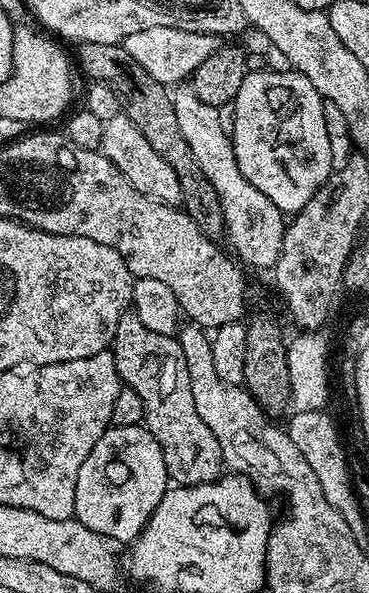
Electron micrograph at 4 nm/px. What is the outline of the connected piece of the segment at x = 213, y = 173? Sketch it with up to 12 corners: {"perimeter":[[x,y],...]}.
{"perimeter":[[189,85],[171,100],[221,201],[226,246],[274,268],[284,212],[245,181],[218,107]]}

